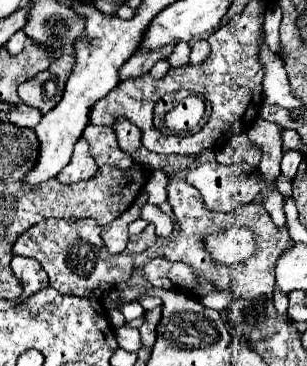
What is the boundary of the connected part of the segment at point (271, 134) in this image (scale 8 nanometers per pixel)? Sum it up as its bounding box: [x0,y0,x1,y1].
[247,118,283,184]

